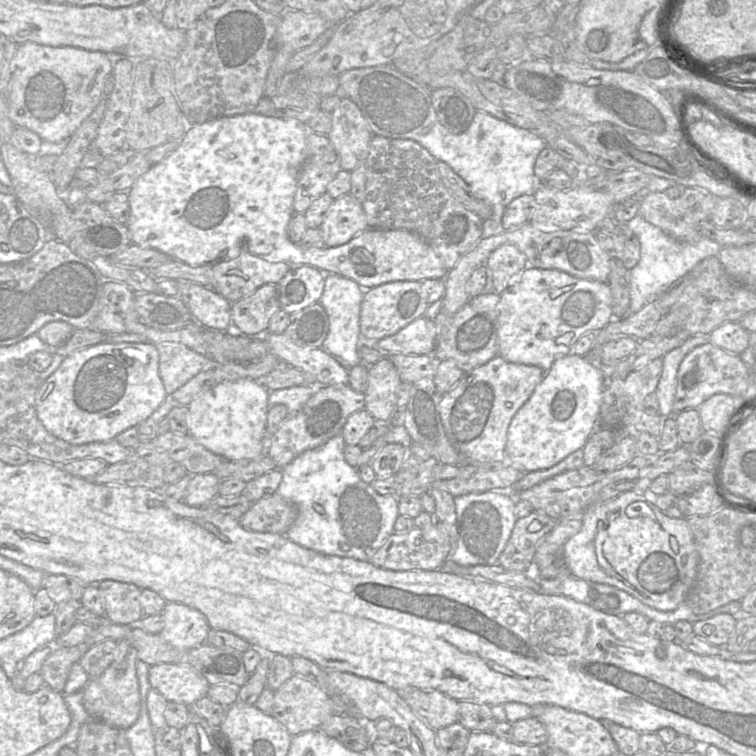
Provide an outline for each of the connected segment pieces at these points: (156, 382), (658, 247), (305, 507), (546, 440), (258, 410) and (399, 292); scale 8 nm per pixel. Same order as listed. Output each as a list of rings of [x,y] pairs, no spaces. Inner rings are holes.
[[[102,342],[71,353],[61,366],[43,382],[36,394],[38,419],[55,437],[72,445],[108,442],[120,433],[138,426],[162,404],[167,396],[159,375],[159,353],[156,344]]]
[[[640,214],[627,222],[628,227],[637,235],[640,242],[640,260],[629,270],[630,304],[627,314],[640,311],[655,301],[661,294],[677,286],[688,272],[699,262],[717,256],[722,246],[707,237],[697,242],[682,242],[666,234],[661,228],[646,221]]]
[[[339,433],[281,468],[282,480],[275,493],[297,508],[297,518],[284,535],[296,544],[322,554],[370,561],[394,533],[394,524],[400,515],[399,499],[391,494],[381,495],[364,482],[357,467],[346,462],[345,446]]]
[[[568,354],[556,358],[546,377],[512,418],[507,432],[505,459],[524,473],[548,469],[578,449],[582,449],[593,432],[599,416],[605,378],[602,371],[583,356]]]
[[[240,378],[210,387],[188,405],[189,434],[225,460],[256,459],[266,454],[270,391],[258,380]]]
[[[394,281],[370,288],[364,293],[360,310],[360,333],[363,341],[377,341],[397,333],[424,315],[429,306],[420,281]]]

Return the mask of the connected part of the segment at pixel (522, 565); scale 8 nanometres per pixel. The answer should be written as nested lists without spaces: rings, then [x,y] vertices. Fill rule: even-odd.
[[[536,510],[526,517],[518,518],[497,564],[508,570],[525,572],[530,566],[539,541],[555,527],[556,523],[552,517]],[[533,521],[539,522],[541,526],[536,532],[529,532],[528,526]]]

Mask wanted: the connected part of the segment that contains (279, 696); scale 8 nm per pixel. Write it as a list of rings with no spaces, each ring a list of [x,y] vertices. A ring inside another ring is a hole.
[[[294,674],[274,691],[270,715],[293,737],[316,730],[332,714],[333,703],[318,686]]]

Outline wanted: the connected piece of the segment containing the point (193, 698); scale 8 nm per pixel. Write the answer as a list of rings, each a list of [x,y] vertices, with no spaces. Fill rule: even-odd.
[[[161,663],[149,667],[151,688],[168,702],[177,702],[189,708],[207,695],[210,684],[198,671],[188,665]]]

